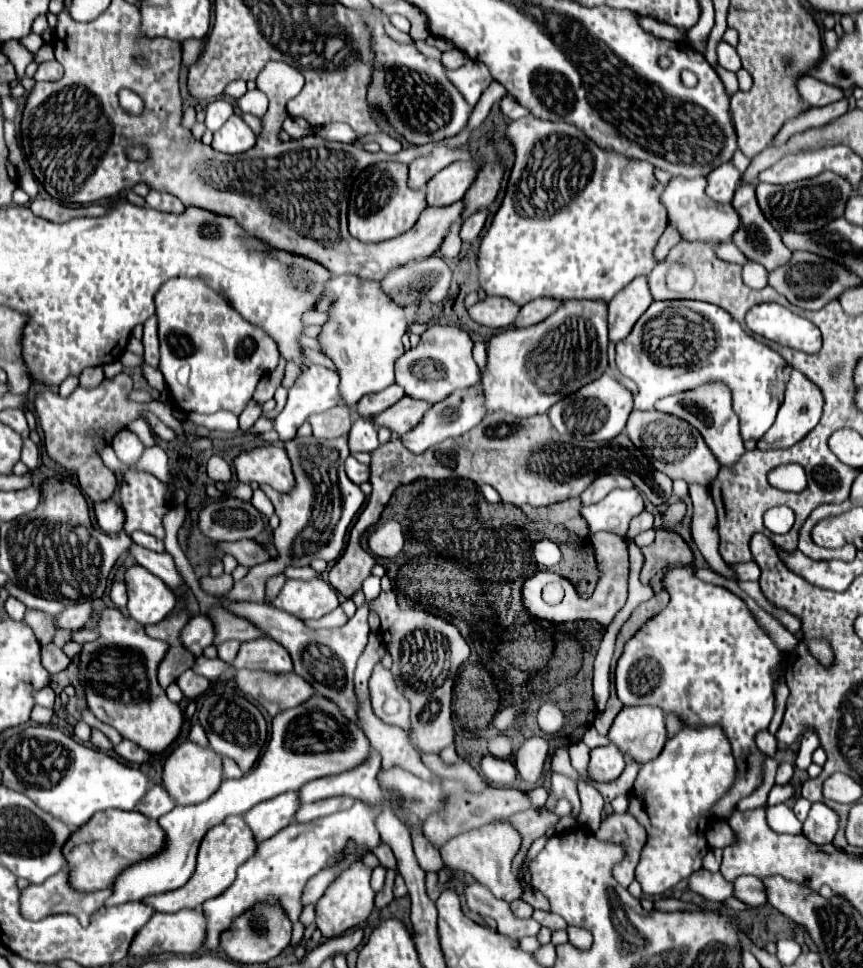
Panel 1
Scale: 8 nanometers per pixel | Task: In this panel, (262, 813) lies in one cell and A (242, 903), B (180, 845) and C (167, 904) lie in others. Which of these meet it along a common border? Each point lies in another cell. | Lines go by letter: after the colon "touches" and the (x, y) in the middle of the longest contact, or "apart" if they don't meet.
A: touches (277, 831)
B: touches (269, 798)
C: touches (250, 829)

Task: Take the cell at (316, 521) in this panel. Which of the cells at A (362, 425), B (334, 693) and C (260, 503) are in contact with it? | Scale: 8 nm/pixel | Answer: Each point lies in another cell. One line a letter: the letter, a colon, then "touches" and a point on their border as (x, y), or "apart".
A: touches (347, 443)
B: touches (243, 601)
C: touches (268, 499)

